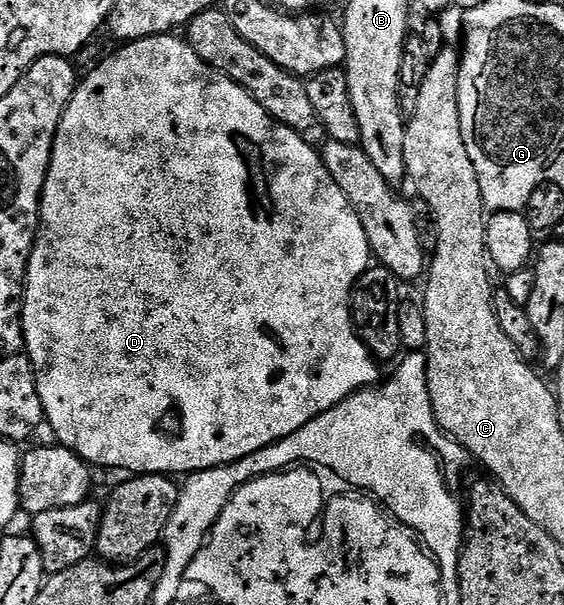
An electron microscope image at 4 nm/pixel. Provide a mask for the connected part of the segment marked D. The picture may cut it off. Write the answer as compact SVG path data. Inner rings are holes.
M174 33L158 34L152 38L138 38L136 42L120 45L116 54L111 54L100 66L95 66L87 74L87 79L80 81L75 88L73 100L69 100L69 108L65 108L65 116L59 125L55 137L55 147L51 153L51 170L43 185L43 202L39 205L39 236L35 239L35 247L27 265L27 284L23 304L23 335L27 341L27 352L33 356L35 383L43 401L45 421L55 430L55 437L64 446L71 447L80 454L92 467L108 466L111 470L128 470L128 475L166 474L168 476L188 476L199 470L213 469L217 466L228 466L231 463L248 458L258 450L264 450L275 442L287 438L293 432L309 424L317 416L329 412L337 404L368 386L380 381L380 363L372 358L367 345L355 331L355 322L351 319L351 296L363 275L367 273L373 262L371 245L365 236L365 228L361 228L359 213L353 204L337 186L337 180L329 176L329 168L325 168L323 155L316 147L303 139L303 135L293 128L276 122L257 104L255 97L244 86L238 86L232 78L213 69L197 52L193 52L186 40Z

